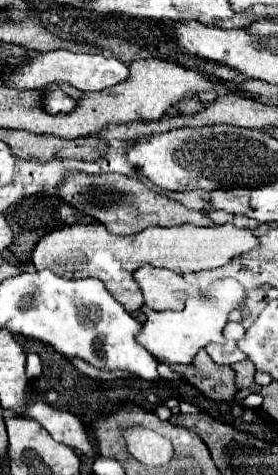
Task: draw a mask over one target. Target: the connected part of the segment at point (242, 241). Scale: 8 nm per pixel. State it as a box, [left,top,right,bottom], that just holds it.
[33,223,259,313]

